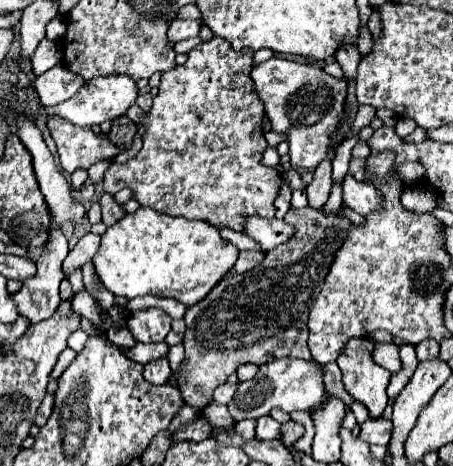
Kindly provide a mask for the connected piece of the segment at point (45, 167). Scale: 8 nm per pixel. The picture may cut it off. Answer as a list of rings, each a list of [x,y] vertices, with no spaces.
[[[23,116],[17,120],[17,124],[19,124],[19,138],[33,156],[35,176],[39,180],[39,186],[41,186],[47,206],[55,214],[55,220],[59,224],[79,222],[85,214],[85,208],[81,204],[73,202],[71,192],[69,192],[69,184],[63,178],[63,174],[57,170],[53,156],[51,156],[47,144],[43,142],[41,132],[37,130],[37,126],[33,122],[29,122]]]

